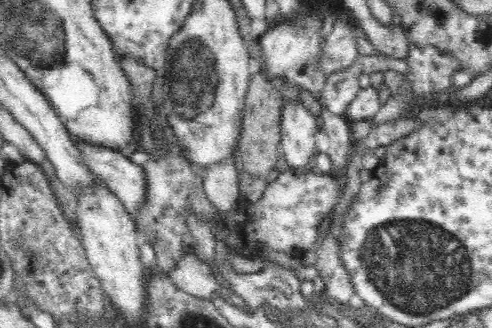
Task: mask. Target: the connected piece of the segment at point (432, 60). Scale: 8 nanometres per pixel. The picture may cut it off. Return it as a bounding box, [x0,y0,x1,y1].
[406,45,456,96]

